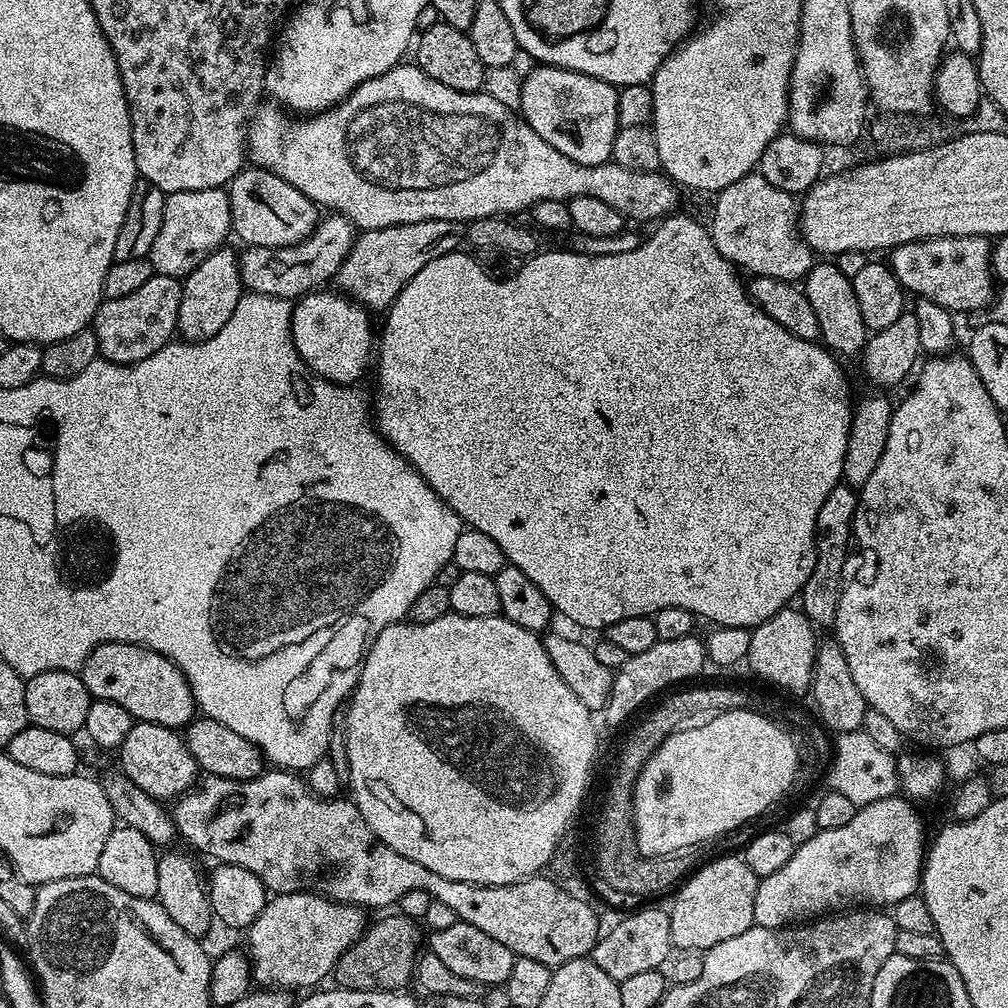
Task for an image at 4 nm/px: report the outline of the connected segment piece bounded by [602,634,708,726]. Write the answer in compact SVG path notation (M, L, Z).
M693 634L686 638L677 638L675 642L657 640L654 646L650 646L650 650L642 650L642 654L629 656L621 668L615 669L610 698L602 709L602 716L607 723L612 726L624 723L627 725L628 716L634 715L651 696L659 697L673 686L695 681L692 679L703 670L708 660L705 641L698 636Z

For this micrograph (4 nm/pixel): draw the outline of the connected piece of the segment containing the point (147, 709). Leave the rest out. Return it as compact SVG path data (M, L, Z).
M100 644L93 648L92 653L84 659L82 669L84 685L88 687L88 693L98 700L118 702L118 706L132 715L133 721L154 722L158 726L183 730L197 715L196 699L192 693L192 687L184 677L184 671L175 662L168 659L161 652L155 652L152 648L144 648L141 644Z

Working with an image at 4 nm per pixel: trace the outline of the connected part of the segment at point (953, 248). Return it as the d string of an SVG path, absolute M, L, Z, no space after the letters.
M931 236L928 240L915 240L891 249L890 267L898 282L913 297L938 302L948 312L967 314L979 308L988 308L993 301L994 275L992 270L993 245L987 236Z

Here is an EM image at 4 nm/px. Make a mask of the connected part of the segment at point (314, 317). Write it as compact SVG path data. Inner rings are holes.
M317 290L303 297L295 305L292 338L296 341L297 352L306 361L311 372L331 380L333 384L352 386L367 370L368 355L372 352L372 328L368 325L369 313L361 305L343 295L328 291Z

